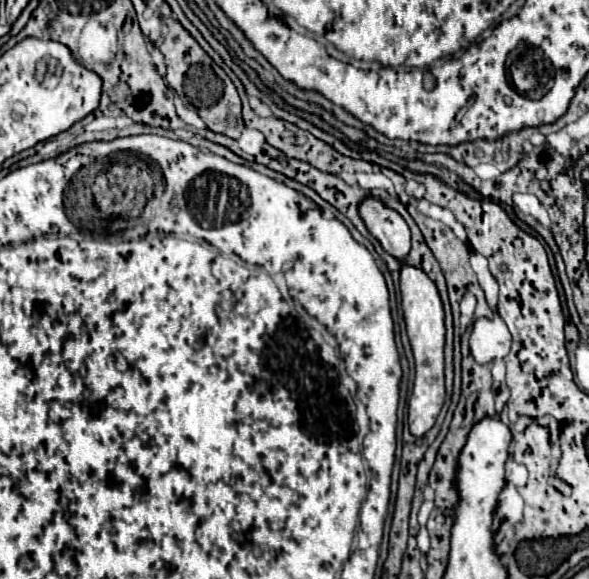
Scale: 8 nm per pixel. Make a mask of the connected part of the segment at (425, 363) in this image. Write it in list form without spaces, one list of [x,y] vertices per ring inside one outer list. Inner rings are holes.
[[[401,265],[401,307],[407,323],[407,335],[413,347],[415,355],[415,387],[413,395],[409,399],[409,431],[417,437],[425,435],[433,425],[435,419],[445,403],[445,359],[443,359],[443,347],[445,347],[445,313],[443,303],[437,291],[437,285],[429,279],[429,275],[413,265]]]

